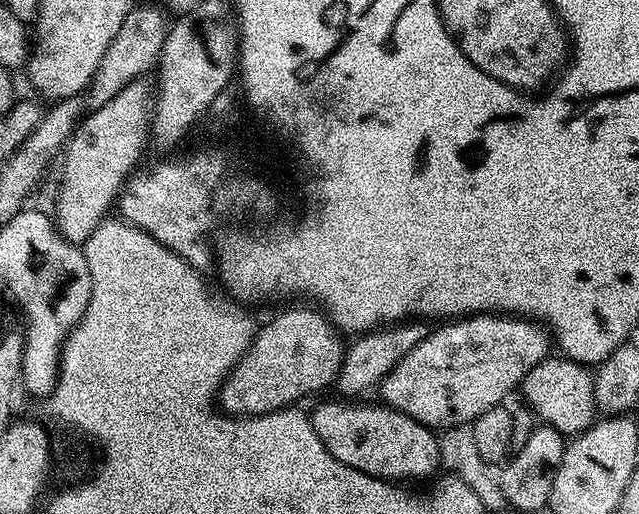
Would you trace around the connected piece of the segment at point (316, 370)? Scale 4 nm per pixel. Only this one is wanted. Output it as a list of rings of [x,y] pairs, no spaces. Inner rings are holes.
[[[308,308],[312,309],[288,309],[257,328],[252,346],[241,355],[236,366],[229,371],[227,381],[220,387],[218,405],[223,412],[233,417],[266,415],[295,406],[303,397],[308,397],[327,385],[329,388],[335,382],[342,367],[345,342],[340,342],[341,334],[319,308]]]

